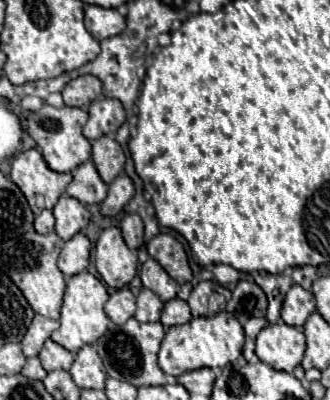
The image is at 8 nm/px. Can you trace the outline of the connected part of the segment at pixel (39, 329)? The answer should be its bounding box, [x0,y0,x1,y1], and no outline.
[21,314,59,356]

